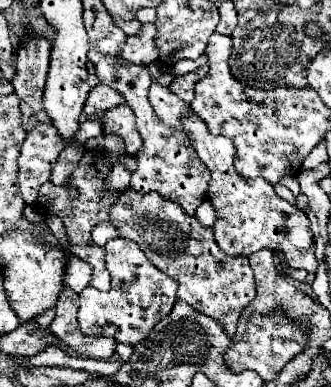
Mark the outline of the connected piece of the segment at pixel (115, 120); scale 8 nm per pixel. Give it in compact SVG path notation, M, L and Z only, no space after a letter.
M120 104L108 112L102 114L102 134L116 134L124 140L126 146L126 154L134 156L138 152L138 148L142 146L142 138L136 130L136 122L134 122L134 112L130 110L130 106Z

